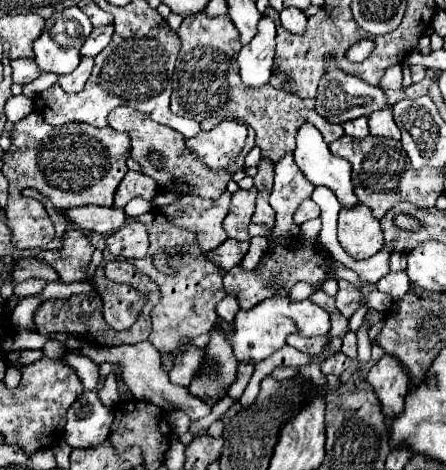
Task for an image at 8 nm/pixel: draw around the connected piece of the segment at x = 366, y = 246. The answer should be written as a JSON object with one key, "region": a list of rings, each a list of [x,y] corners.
{"region":[[[360,204],[356,210],[340,210],[338,242],[356,260],[364,260],[382,250],[382,228],[372,212]]]}

